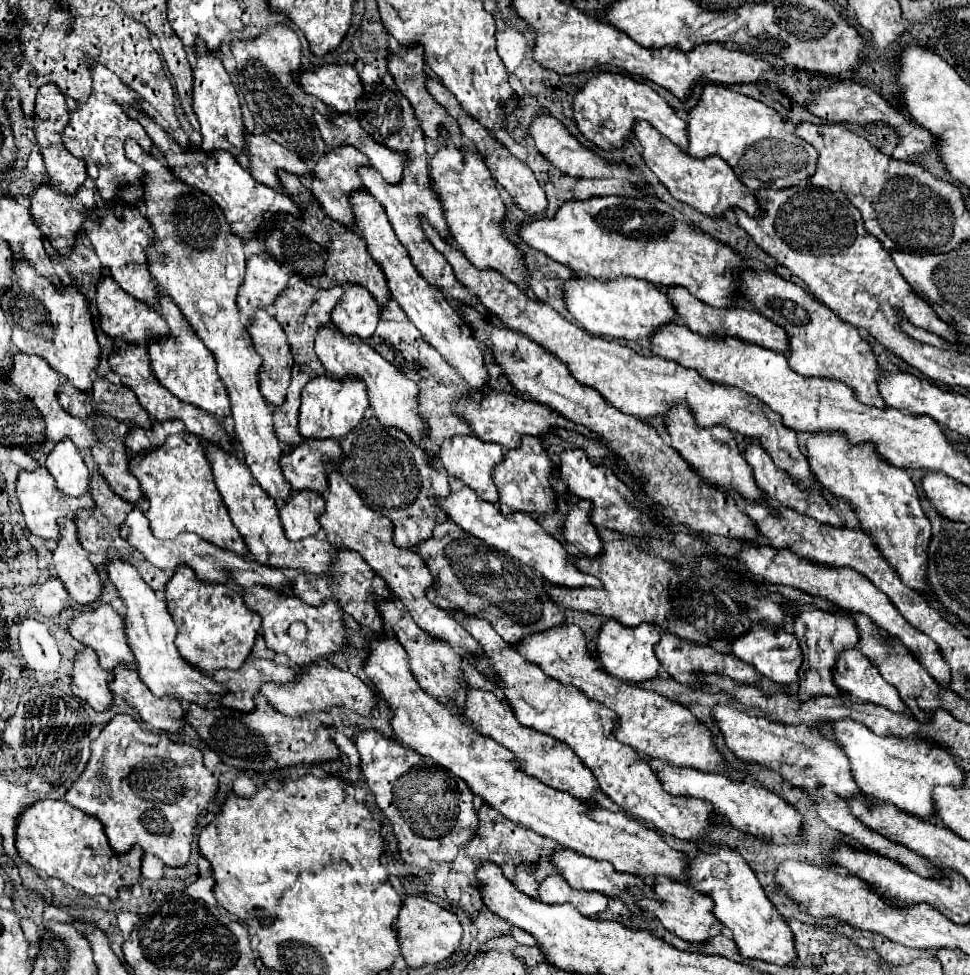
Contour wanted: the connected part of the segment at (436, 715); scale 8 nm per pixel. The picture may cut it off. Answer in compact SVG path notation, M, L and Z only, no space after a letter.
M388 636L376 638L372 640L370 648L372 650L364 670L374 682L380 698L392 708L392 728L396 738L420 756L434 758L436 764L462 778L468 788L488 806L540 836L558 840L578 854L596 860L608 860L618 872L628 872L642 878L666 876L678 880L688 870L688 858L670 848L658 830L626 816L626 812L610 812L600 806L590 810L584 802L568 792L554 790L538 778L526 774L522 762L518 762L512 752L492 738L480 734L452 710L442 706L436 698L426 694L416 678L412 678L412 670L408 670L408 654L404 654L404 648L396 640Z

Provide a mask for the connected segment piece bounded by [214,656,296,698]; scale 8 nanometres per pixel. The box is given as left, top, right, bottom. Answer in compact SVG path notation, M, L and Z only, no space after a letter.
M248 658L240 670L220 670L214 674L214 680L228 686L230 690L242 690L248 698L260 690L266 682L286 684L296 680L296 672L288 664L276 664L272 660L262 658Z

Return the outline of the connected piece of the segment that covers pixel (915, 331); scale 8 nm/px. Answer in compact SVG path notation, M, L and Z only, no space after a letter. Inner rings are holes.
M906 320L902 322L902 330L904 330L906 334L910 334L912 338L916 338L916 340L924 342L924 344L930 344L930 346L936 346L936 348L944 348L944 340L942 340L942 338L938 338L936 334L932 334L932 332L928 332L928 330L916 328L916 326L908 324Z

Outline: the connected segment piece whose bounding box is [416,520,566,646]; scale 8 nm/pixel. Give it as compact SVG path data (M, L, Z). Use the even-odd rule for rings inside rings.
M452 520L438 524L434 538L422 542L416 552L428 564L430 574L436 580L428 590L428 598L450 614L464 612L466 616L488 620L508 644L516 646L516 642L522 642L536 632L566 622L564 608L554 606L548 598L542 574L536 574L536 570L516 562L516 558L476 540Z

